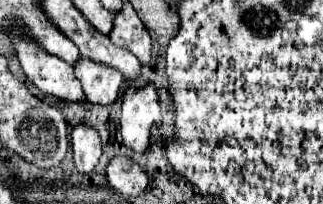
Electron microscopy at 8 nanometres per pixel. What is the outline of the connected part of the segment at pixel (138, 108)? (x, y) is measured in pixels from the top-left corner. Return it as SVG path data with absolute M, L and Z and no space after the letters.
M155 86L125 90L121 106L121 136L129 150L145 154L151 146L153 132L161 128L161 120Z

